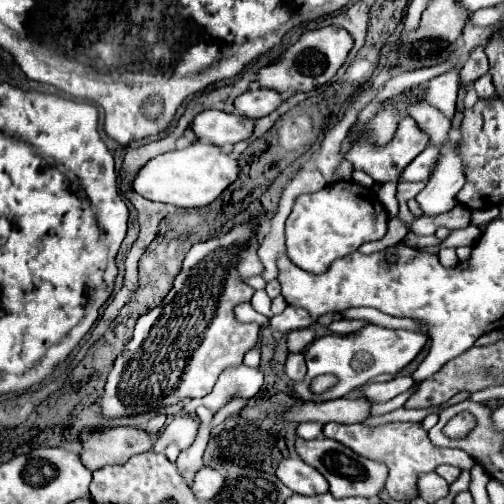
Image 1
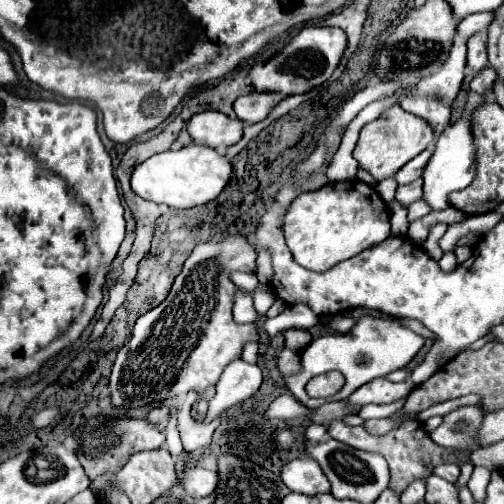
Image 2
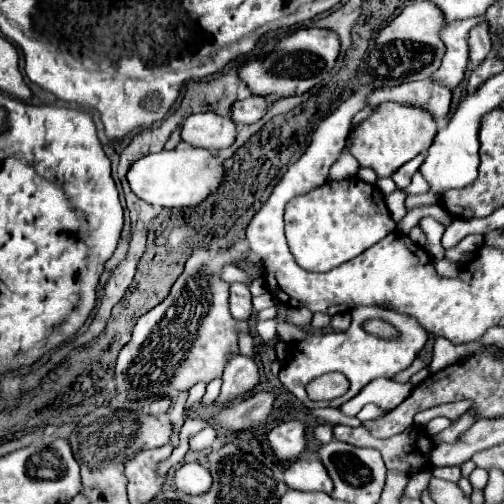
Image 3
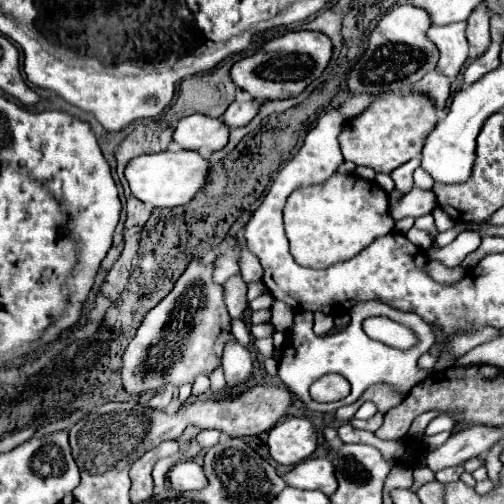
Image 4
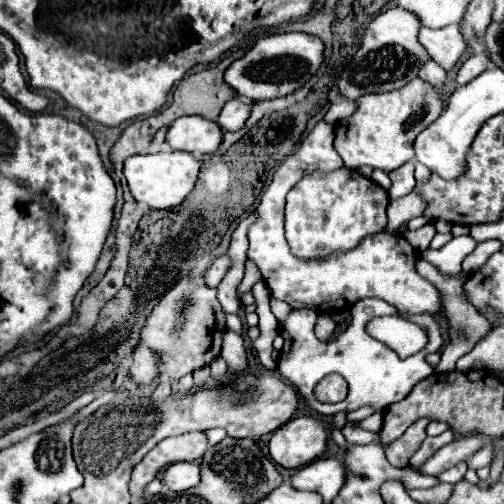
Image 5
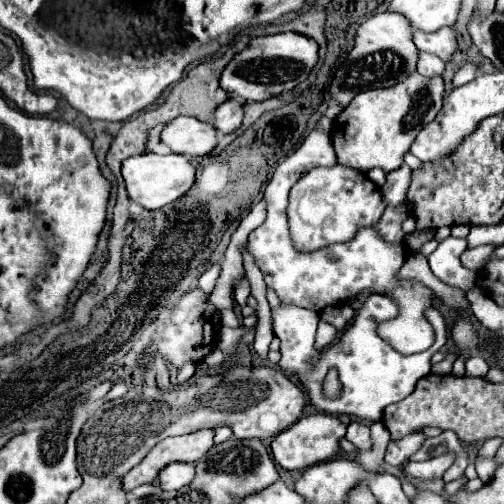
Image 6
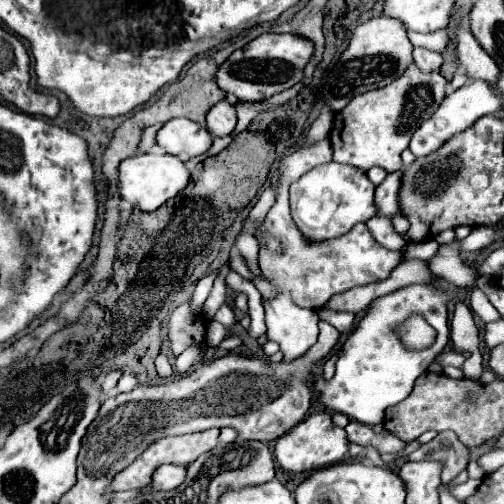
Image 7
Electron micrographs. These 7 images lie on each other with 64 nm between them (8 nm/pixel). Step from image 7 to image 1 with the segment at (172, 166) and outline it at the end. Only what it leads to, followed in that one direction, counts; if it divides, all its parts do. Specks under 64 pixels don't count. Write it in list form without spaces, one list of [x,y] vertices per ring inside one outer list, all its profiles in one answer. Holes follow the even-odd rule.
[[[194,142],[184,150],[172,150],[152,158],[136,176],[134,190],[154,202],[174,204],[178,208],[198,208],[214,202],[236,178],[240,166],[238,160],[222,152],[214,144]]]

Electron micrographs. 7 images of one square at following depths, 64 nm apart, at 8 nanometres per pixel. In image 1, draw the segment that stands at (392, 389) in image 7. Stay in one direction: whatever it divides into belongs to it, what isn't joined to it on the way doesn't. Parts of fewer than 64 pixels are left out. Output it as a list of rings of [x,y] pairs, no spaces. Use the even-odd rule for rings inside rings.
[[[368,324],[366,330],[362,332],[354,332],[354,334],[346,334],[346,336],[322,336],[318,340],[314,340],[306,350],[304,350],[304,358],[306,358],[306,366],[308,366],[308,374],[306,380],[300,384],[294,384],[294,392],[298,398],[302,400],[314,400],[314,402],[322,402],[322,400],[334,400],[334,398],[342,398],[346,394],[350,394],[354,388],[362,386],[364,382],[368,382],[374,376],[380,374],[398,374],[404,366],[408,366],[424,348],[424,344],[428,342],[428,336],[422,332],[410,332],[410,330],[388,330],[376,324]],[[320,374],[332,374],[338,378],[338,382],[328,388],[322,394],[314,394],[310,390],[310,382],[320,376]]]

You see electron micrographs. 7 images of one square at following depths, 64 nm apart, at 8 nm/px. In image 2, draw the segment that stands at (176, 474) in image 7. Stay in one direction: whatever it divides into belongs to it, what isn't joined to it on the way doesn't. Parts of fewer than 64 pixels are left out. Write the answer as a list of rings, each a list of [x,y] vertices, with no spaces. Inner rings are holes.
[[[186,466],[180,476],[180,484],[192,498],[198,500],[214,492],[218,484],[218,474],[200,466]]]

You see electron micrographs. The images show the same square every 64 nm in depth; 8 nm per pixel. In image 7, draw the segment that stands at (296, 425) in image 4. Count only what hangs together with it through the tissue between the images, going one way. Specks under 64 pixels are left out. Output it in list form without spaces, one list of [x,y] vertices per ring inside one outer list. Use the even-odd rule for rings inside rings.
[[[318,412],[304,418],[300,424],[296,424],[296,428],[280,436],[274,446],[276,462],[290,472],[312,472],[330,464],[338,464],[346,458],[346,454],[348,454],[346,430],[338,428],[328,412]]]

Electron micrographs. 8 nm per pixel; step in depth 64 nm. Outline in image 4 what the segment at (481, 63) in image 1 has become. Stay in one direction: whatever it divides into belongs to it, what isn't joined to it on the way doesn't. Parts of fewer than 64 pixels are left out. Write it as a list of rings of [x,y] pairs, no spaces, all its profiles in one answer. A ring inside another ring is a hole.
[[[480,6],[472,12],[472,16],[468,18],[468,28],[466,28],[466,38],[470,42],[470,46],[474,48],[476,56],[482,56],[486,52],[486,48],[490,46],[490,12]]]

